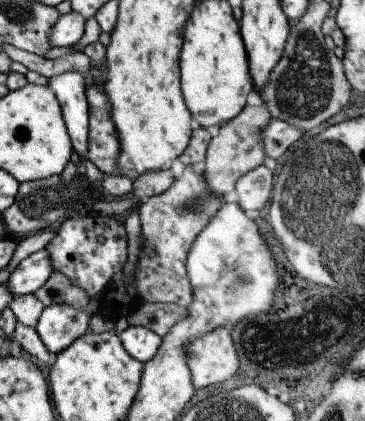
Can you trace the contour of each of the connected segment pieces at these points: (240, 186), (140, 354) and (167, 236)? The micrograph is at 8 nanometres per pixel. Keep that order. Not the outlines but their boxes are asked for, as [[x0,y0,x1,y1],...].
[[235,165,274,211],[117,326,162,362],[135,165,221,309]]

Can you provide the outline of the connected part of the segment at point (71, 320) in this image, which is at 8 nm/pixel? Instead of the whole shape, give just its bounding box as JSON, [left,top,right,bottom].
[35,304,89,355]

